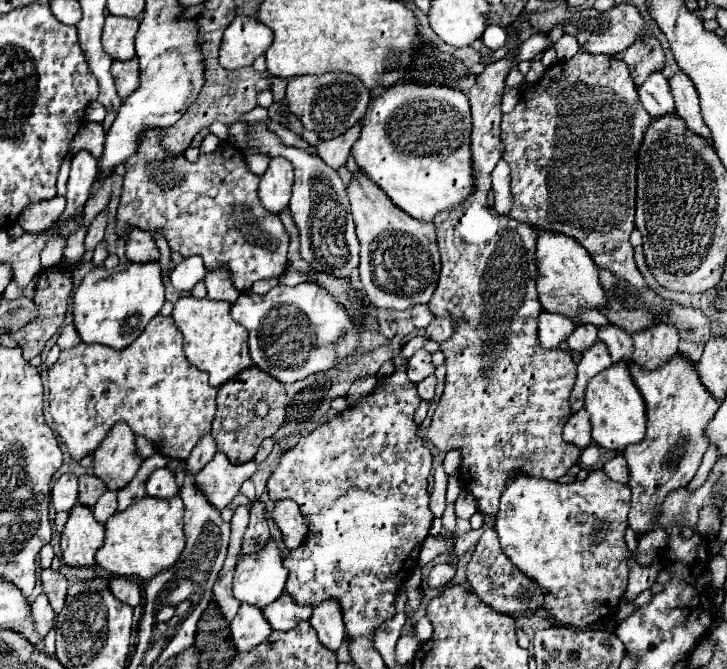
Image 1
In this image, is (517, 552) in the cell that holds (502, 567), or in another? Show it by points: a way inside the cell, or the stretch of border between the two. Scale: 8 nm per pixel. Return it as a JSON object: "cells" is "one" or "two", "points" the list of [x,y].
{"cells":"two","points":[[495,529],[504,554],[508,556],[512,564],[516,565],[516,568],[524,572],[529,579],[535,580],[537,587],[544,591],[543,608]]}

